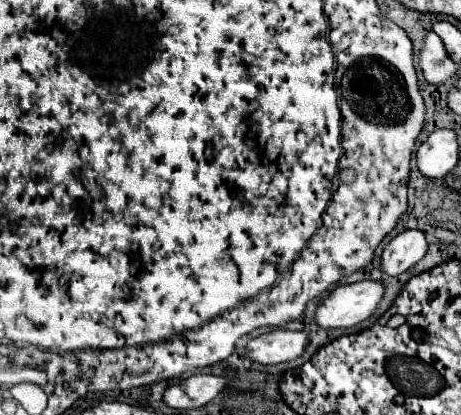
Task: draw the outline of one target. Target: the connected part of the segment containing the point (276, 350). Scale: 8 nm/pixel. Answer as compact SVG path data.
M273 330L253 338L245 350L247 358L257 364L279 364L295 360L303 354L307 346L305 332L289 332L289 330Z

